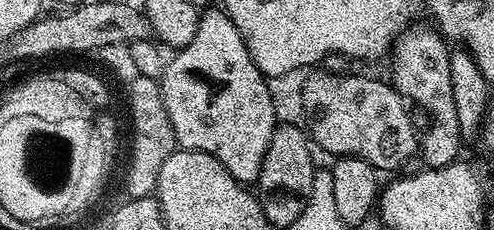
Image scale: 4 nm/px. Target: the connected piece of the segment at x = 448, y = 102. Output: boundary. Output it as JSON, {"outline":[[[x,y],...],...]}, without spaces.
{"outline":[[[411,27],[404,28],[399,34],[394,47],[391,51],[391,58],[393,57],[393,77],[391,76],[394,88],[406,100],[412,104],[417,103],[423,107],[431,117],[431,123],[427,131],[427,135],[421,141],[421,156],[426,160],[428,168],[437,168],[439,166],[447,166],[453,160],[458,158],[459,145],[463,143],[461,132],[459,131],[459,123],[456,118],[454,95],[451,90],[451,67],[450,67],[450,48],[446,40],[438,30],[427,27]]]}

